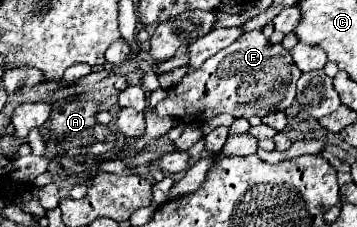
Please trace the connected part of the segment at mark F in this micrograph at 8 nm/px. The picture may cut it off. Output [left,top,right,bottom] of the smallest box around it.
[156,30,302,124]

